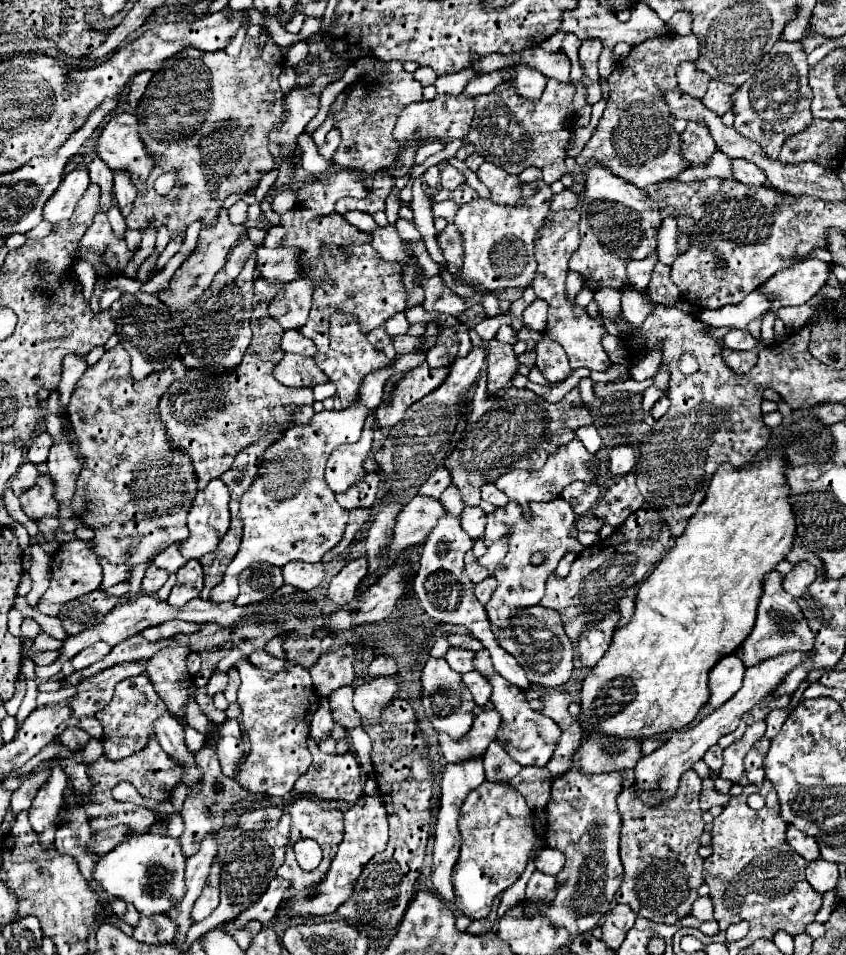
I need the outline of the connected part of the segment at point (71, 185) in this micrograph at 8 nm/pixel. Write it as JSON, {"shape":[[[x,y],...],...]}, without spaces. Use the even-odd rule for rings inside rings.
{"shape":[[[75,169],[67,173],[59,185],[59,189],[49,197],[47,205],[43,207],[43,219],[49,223],[59,223],[63,219],[69,219],[75,211],[77,201],[89,187],[89,175],[87,169]]]}

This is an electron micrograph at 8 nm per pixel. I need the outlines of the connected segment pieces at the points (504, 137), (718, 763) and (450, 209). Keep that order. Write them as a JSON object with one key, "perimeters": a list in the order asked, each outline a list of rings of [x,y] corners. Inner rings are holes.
{"perimeters":[[[[549,79],[545,93],[537,101],[525,101],[525,97],[512,91],[510,83],[504,82],[489,95],[475,97],[475,117],[469,135],[465,139],[448,142],[442,151],[427,158],[423,164],[413,167],[411,176],[416,178],[422,175],[430,166],[455,157],[464,143],[473,143],[477,147],[477,153],[481,153],[487,161],[499,165],[507,173],[519,175],[521,169],[537,167],[543,171],[543,181],[551,185],[561,175],[567,173],[565,159],[567,159],[567,147],[571,141],[573,117],[575,117],[573,97],[575,97],[575,85],[557,79]],[[506,87],[510,88],[511,93],[500,93]]],[[[713,745],[713,749],[709,749],[707,753],[705,753],[705,757],[703,757],[703,761],[709,765],[709,769],[713,769],[713,771],[719,771],[721,767],[723,767],[723,749],[721,749],[721,745]]],[[[441,201],[441,203],[433,203],[433,217],[445,217],[447,221],[453,221],[455,213],[457,213],[457,205],[453,201]]]]}

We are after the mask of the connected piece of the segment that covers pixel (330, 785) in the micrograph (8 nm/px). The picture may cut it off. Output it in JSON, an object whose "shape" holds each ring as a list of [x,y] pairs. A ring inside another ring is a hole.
{"shape":[[[309,737],[308,749],[312,755],[312,764],[305,775],[301,775],[295,783],[295,793],[311,793],[321,801],[347,801],[355,803],[361,797],[361,767],[357,763],[355,753],[345,755],[325,755]]]}

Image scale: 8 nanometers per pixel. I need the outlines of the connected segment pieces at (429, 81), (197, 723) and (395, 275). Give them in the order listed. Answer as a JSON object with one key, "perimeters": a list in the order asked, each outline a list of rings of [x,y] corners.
{"perimeters":[[[[419,67],[413,75],[415,75],[415,79],[417,79],[417,81],[421,81],[421,85],[423,85],[423,87],[433,85],[433,83],[435,83],[435,79],[437,79],[437,73],[435,73],[433,69],[429,69],[429,67]]],[[[189,687],[189,695],[191,695],[191,701],[189,701],[187,709],[185,709],[185,713],[187,713],[187,723],[189,723],[193,729],[201,731],[201,733],[211,733],[215,727],[211,725],[211,721],[203,715],[203,711],[199,709],[199,705],[195,703],[195,687]]],[[[301,207],[283,213],[281,225],[287,229],[287,235],[279,247],[293,249],[299,255],[301,277],[315,285],[311,317],[307,325],[301,327],[301,333],[315,341],[319,353],[329,349],[329,315],[333,311],[355,315],[361,329],[369,333],[395,313],[407,309],[407,293],[401,285],[401,265],[377,257],[377,251],[371,247],[373,237],[369,237],[369,233],[349,225],[337,213],[317,217],[313,211]]]]}

